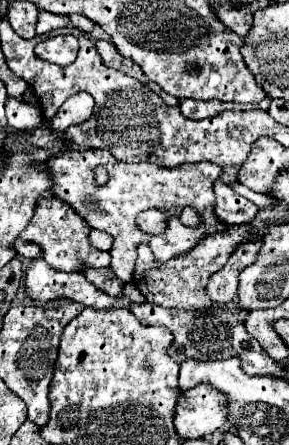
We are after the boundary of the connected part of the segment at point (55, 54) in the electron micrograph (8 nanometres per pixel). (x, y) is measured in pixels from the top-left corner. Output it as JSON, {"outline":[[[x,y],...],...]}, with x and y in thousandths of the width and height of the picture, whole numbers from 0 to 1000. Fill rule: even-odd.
{"outline":[[[246,76],[190,81],[190,85],[170,85],[121,103],[121,121],[142,135],[163,135],[163,139],[204,144],[204,148],[246,144],[266,130],[266,117],[273,117],[273,94]]]}

